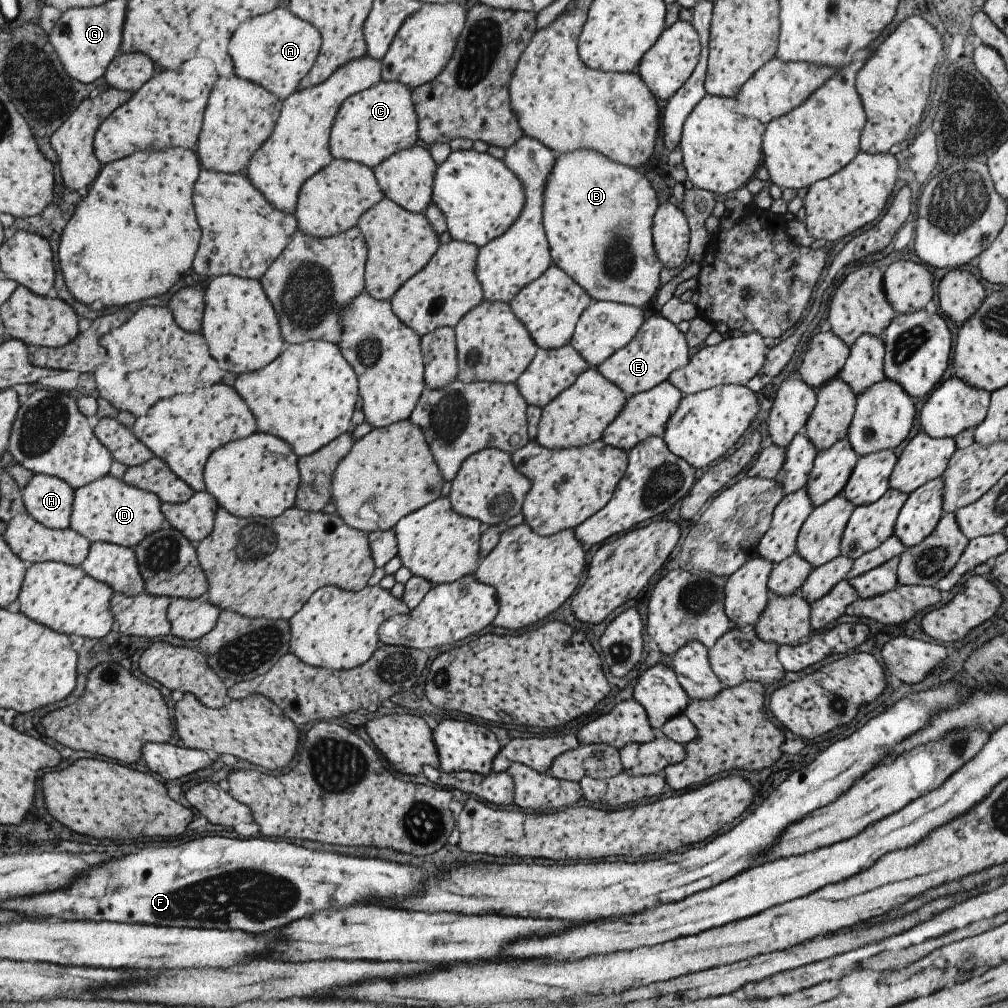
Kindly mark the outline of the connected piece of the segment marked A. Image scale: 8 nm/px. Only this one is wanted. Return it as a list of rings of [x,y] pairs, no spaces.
[[[276,8],[270,14],[240,24],[228,44],[236,74],[244,80],[262,85],[281,101],[296,92],[301,80],[314,66],[320,49],[320,31],[286,8]]]

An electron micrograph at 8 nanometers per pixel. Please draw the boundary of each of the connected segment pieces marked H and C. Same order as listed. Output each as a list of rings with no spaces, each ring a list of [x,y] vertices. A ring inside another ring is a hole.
[[[34,474],[31,481],[22,488],[22,498],[27,513],[40,524],[51,529],[68,529],[71,523],[74,489],[61,478],[52,475]]]
[[[398,81],[378,84],[349,96],[339,108],[329,138],[334,159],[356,161],[371,169],[395,152],[409,149],[418,140],[418,119],[412,88]]]

